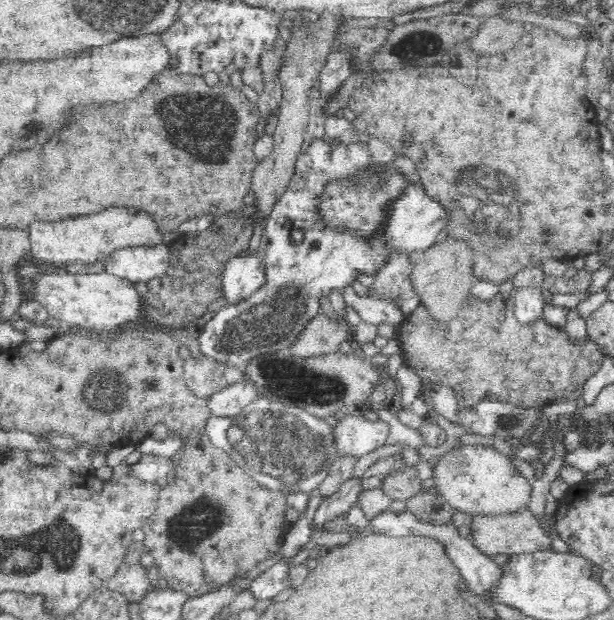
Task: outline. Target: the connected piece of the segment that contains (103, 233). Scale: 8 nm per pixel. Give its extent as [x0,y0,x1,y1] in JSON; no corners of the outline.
[30,207,161,263]

